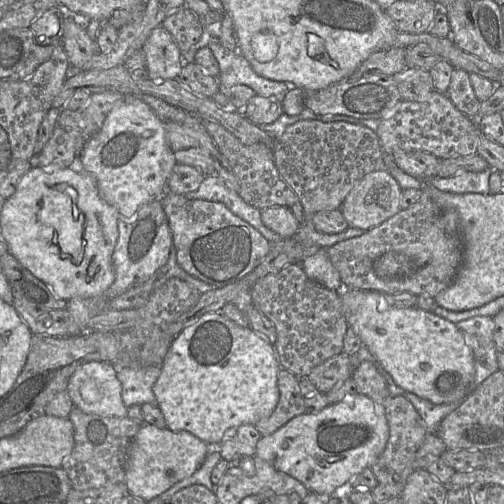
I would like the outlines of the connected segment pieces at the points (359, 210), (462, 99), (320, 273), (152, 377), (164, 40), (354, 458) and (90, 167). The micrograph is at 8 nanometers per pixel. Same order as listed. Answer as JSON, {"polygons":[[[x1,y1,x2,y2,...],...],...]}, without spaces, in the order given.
{"polygons":[[[386,169,376,170,362,177,339,209,349,227,369,230,400,211,402,192]],[[460,68,453,70,447,96,459,111,476,119,480,101,475,95,467,71]],[[320,248,313,255,304,258,300,265,311,280,331,290,343,289,340,275,330,261,327,248]],[[150,366,144,368,125,367,118,371,117,378,122,384,122,400,127,407,133,405,143,405,145,403,156,405,156,397,153,386,161,373,160,366]],[[165,27,154,28,141,50,150,80,166,81,178,77,182,68,181,53]],[[357,393,319,412,296,416,274,433,262,436,255,455,300,481,311,493,330,497,344,494,356,474,371,468,388,439,384,407]],[[124,97,124,100,120,104,115,105,114,108,110,111,100,131,86,142,81,152,80,158,84,172,90,173,96,178,99,196,101,197,101,199,103,199,108,204,114,206,118,210,119,214,125,218,132,217,135,213,138,212,138,210,142,206,151,202,152,200,162,198,164,194,168,193,167,182,174,166,177,163,174,154,172,153,166,140,164,123,157,117,154,111,142,100,138,98,126,97]]]}

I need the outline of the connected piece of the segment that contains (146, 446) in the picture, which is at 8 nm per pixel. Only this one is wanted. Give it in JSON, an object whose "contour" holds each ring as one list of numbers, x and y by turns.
{"contour":[[143,424,131,441,125,463,128,494,146,502,191,476,203,463,211,447,187,431,173,432]]}

